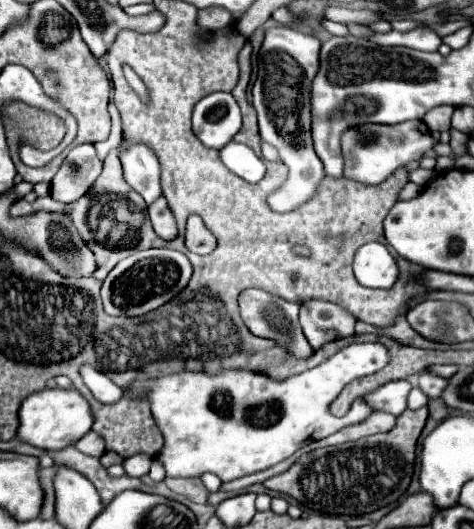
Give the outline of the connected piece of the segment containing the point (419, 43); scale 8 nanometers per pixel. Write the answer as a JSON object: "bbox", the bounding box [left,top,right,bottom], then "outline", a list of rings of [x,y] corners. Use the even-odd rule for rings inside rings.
{"bbox":[368,27,442,51],"outline":[[[416,27],[412,31],[399,32],[392,30],[388,33],[374,33],[368,37],[371,42],[380,46],[402,46],[422,49],[422,51],[438,51],[442,39],[428,27]]]}

